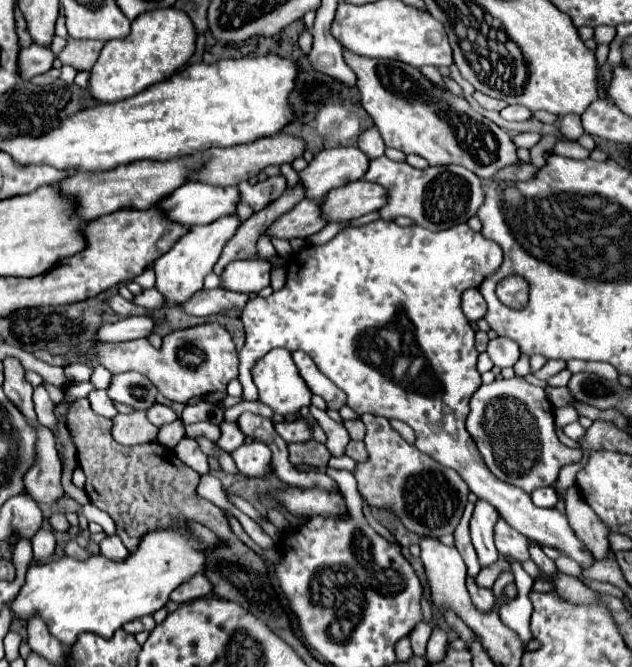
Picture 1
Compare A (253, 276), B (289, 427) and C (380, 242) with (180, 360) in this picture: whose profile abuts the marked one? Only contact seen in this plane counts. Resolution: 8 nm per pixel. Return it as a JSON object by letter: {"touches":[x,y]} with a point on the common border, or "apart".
{"A":"apart","B":"apart","C":{"touches":[238,364]}}

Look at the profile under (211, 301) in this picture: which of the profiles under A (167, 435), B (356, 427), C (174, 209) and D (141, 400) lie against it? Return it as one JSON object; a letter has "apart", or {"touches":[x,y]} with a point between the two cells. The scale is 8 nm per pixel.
{"A":"apart","B":"apart","C":"apart","D":"apart"}

